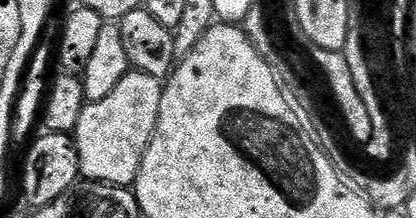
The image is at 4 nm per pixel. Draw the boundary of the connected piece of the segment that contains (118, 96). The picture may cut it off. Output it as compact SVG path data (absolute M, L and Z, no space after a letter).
M131 70L108 98L87 103L72 133L74 145L78 147L78 171L87 181L133 185L142 156L154 137L163 87L163 81L152 78L152 74Z

